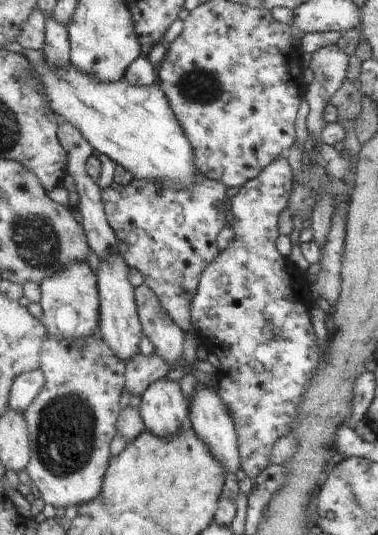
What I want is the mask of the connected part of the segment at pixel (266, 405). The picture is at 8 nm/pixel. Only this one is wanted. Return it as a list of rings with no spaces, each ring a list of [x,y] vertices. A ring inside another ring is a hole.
[[[287,158],[275,160],[269,167],[264,169],[259,177],[248,181],[239,191],[227,202],[230,205],[230,210],[233,213],[233,220],[230,222],[231,227],[235,230],[236,240],[231,242],[231,247],[226,250],[221,250],[220,254],[207,266],[207,269],[202,273],[200,286],[196,291],[196,296],[193,298],[191,306],[192,324],[194,325],[200,343],[203,344],[213,355],[220,361],[220,368],[217,370],[216,378],[218,379],[219,388],[216,390],[222,397],[225,405],[228,405],[229,411],[232,414],[233,421],[236,424],[237,433],[239,435],[240,454],[243,461],[243,471],[252,480],[259,475],[263,469],[267,469],[269,465],[269,457],[271,457],[271,449],[275,445],[275,441],[279,437],[289,435],[298,426],[297,420],[300,420],[301,403],[303,403],[304,393],[308,391],[308,385],[311,378],[314,376],[314,371],[320,363],[320,350],[317,348],[317,333],[313,329],[309,309],[313,305],[314,295],[312,292],[313,283],[311,283],[304,272],[294,266],[287,257],[281,255],[277,251],[277,237],[279,237],[279,215],[281,211],[290,203],[290,197],[294,188],[293,171],[287,163]]]

